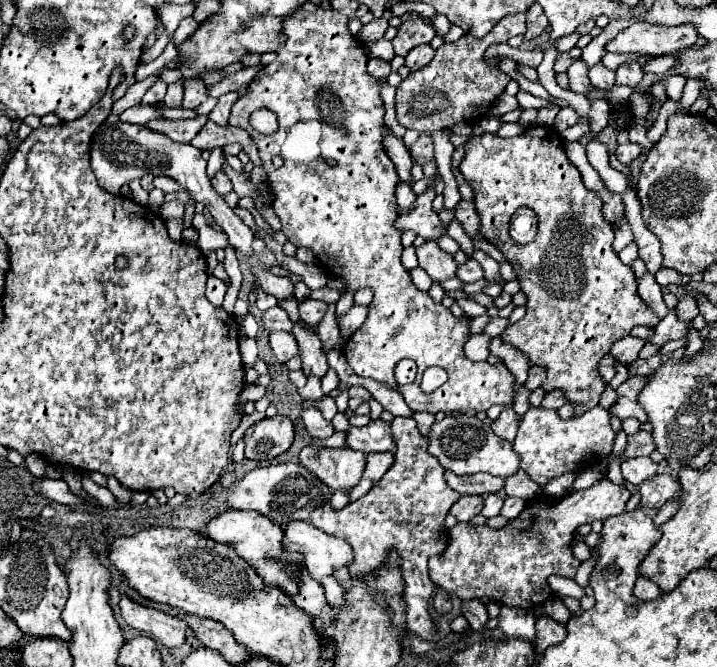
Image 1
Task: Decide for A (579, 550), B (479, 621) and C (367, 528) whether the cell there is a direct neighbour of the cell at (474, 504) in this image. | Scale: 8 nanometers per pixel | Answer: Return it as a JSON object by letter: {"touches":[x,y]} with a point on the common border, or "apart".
{"A":"apart","B":"apart","C":{"touches":[453,504]}}

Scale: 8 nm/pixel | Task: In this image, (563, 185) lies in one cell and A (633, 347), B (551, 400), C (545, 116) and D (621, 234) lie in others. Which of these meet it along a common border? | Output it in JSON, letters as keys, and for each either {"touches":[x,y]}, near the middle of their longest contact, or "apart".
{"A":{"touches":[616,342]},"B":{"touches":[559,391]},"C":{"touches":[545,125]},"D":{"touches":[612,240]}}

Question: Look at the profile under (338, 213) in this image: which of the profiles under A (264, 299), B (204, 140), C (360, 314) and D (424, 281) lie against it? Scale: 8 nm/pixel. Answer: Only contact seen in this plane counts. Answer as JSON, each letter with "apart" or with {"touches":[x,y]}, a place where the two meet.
{"A":"apart","B":{"touches":[251,138]},"C":{"touches":[361,325]},"D":{"touches":[415,285]}}

